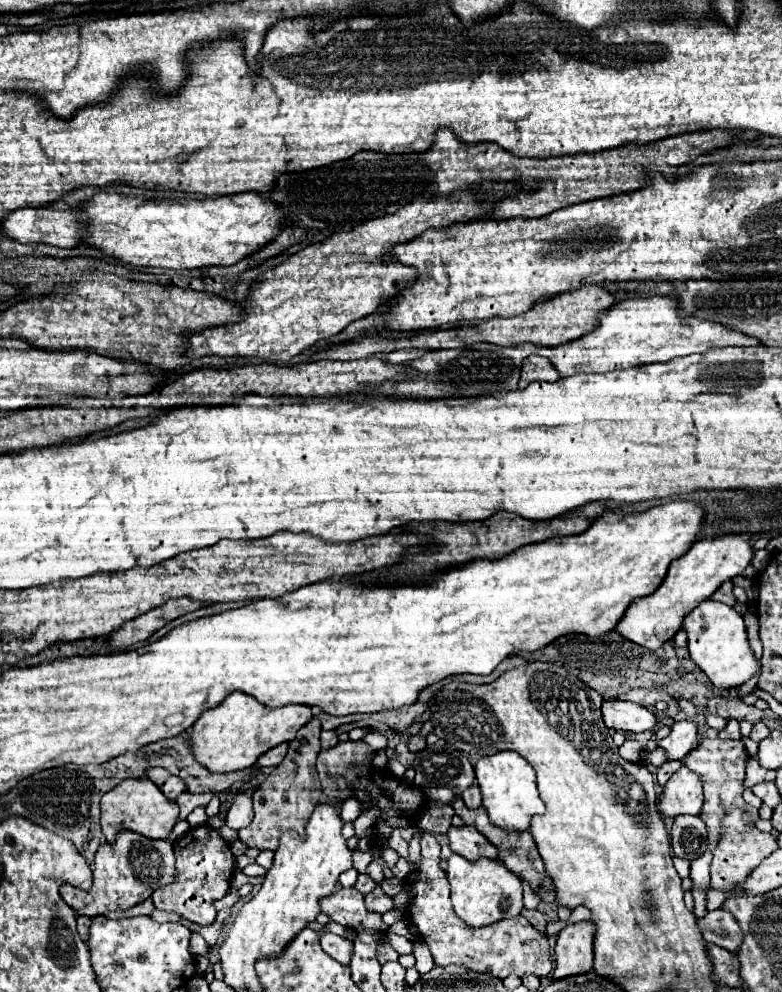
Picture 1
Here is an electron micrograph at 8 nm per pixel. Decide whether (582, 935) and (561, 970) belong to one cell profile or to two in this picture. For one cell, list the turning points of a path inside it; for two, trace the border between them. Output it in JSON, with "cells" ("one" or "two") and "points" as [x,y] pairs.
{"cells":"one","points":[[571,952]]}

